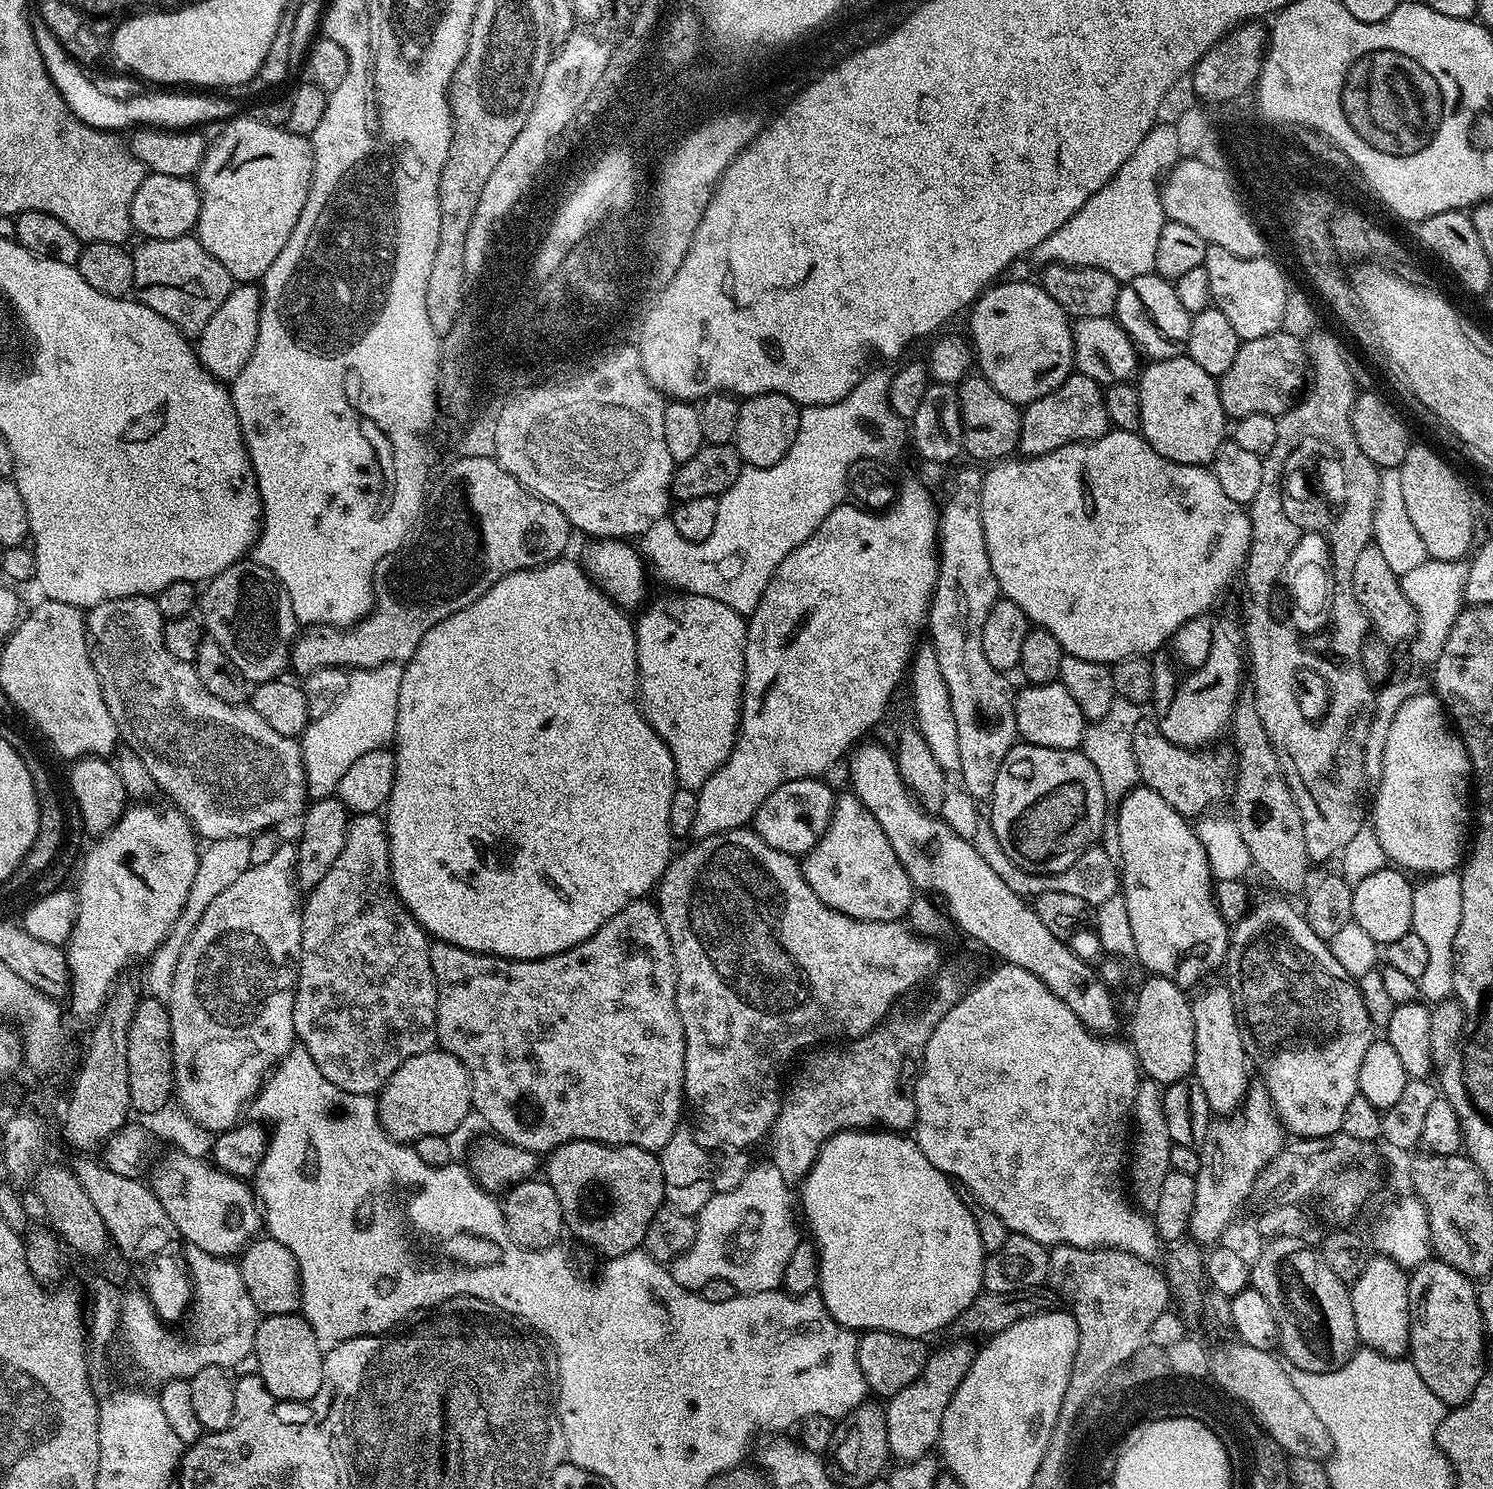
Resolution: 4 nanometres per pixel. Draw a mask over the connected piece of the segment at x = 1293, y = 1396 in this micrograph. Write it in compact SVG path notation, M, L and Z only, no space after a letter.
M1239 1342L1220 1344L1210 1352L1210 1376L1216 1379L1214 1384L1217 1389L1228 1387L1252 1404L1256 1415L1268 1425L1269 1438L1289 1457L1327 1461L1333 1455L1332 1439L1326 1426L1322 1426L1322 1418L1318 1418L1310 1402L1298 1394L1279 1355L1254 1350L1254 1346Z

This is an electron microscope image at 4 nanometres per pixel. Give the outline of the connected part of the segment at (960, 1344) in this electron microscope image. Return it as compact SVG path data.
M953 1341L950 1346L929 1355L923 1372L914 1383L903 1387L898 1394L889 1397L885 1405L888 1450L893 1459L908 1463L927 1455L940 1439L942 1418L955 1390L969 1372L976 1353L971 1341Z

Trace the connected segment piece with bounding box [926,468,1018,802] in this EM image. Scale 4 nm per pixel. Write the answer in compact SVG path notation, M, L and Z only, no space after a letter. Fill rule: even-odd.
M964 468L952 480L952 493L948 501L942 504L938 515L938 555L940 557L940 573L936 579L936 589L932 592L932 602L928 610L926 632L934 654L938 658L938 667L942 670L942 679L949 692L950 710L953 711L954 722L957 723L958 757L961 766L958 771L963 791L975 797L977 801L987 801L994 790L994 778L998 778L998 766L1006 758L1006 754L1017 743L1016 719L1014 718L1014 688L1008 685L1009 677L990 666L986 654L982 651L982 626L986 626L986 614L1001 599L998 578L994 578L994 570L990 570L990 554L986 554L986 534L982 534L982 518L980 517L980 481L981 469Z

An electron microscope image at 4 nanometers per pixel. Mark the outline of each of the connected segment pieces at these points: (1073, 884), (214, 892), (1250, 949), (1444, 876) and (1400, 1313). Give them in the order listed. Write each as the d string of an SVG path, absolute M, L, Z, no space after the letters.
M979 821L971 841L981 858L993 868L994 874L997 874L998 878L1002 879L1002 882L1019 896L1035 898L1043 893L1073 894L1082 898L1092 908L1097 908L1104 901L1119 893L1121 883L1118 864L1108 857L1099 844L1087 848L1074 866L1062 872L1056 872L1054 875L1044 876L1040 873L1022 870L1011 858L1007 857L989 821Z
M239 836L238 838L213 840L203 845L198 862L198 874L194 878L194 886L190 886L186 906L182 910L178 922L174 922L170 934L166 934L164 941L147 961L148 977L145 978L143 987L146 992L146 987L148 987L147 995L151 999L155 999L157 996L170 998L170 990L174 990L174 970L178 970L178 958L182 958L182 950L186 950L186 942L190 942L190 934L194 934L198 922L202 922L202 914L206 914L206 906L210 906L210 902L214 902L214 898L218 898L218 894L222 894L222 890L227 890L244 871L252 867L254 863L252 843L253 841L249 837Z
M1279 895L1276 896L1268 896L1265 900L1258 901L1257 904L1255 901L1249 907L1248 913L1231 929L1228 942L1228 955L1226 957L1226 969L1228 968L1226 983L1228 989L1232 991L1232 997L1234 998L1234 1010L1236 1011L1238 1026L1242 1034L1244 1053L1248 1055L1251 1067L1255 1071L1257 1068L1264 1075L1262 1083L1270 1094L1272 1105L1276 1111L1276 1117L1280 1119L1280 1123L1296 1138L1303 1138L1305 1136L1309 1136L1310 1138L1333 1136L1335 1132L1340 1131L1342 1114L1346 1111L1350 1098L1354 1098L1359 1093L1358 1070L1362 1070L1362 1058L1366 1058L1366 1050L1372 1045L1374 1025L1364 1005L1364 999L1359 987L1349 979L1346 970L1342 970L1342 966L1338 966L1329 941L1324 940L1318 934L1314 934L1314 930L1310 930L1310 926L1303 915L1297 909L1295 912L1286 901L1279 900L1279 898L1284 898L1281 898Z
M1438 872L1429 875L1421 884L1417 883L1412 890L1414 910L1412 911L1412 931L1422 938L1426 945L1427 965L1420 979L1420 994L1425 1001L1439 1002L1453 995L1454 986L1454 938L1458 934L1458 926L1462 922L1462 882L1456 872Z
M1376 1254L1360 1277L1350 1285L1356 1339L1363 1347L1383 1356L1404 1358L1410 1352L1409 1273L1390 1258Z

